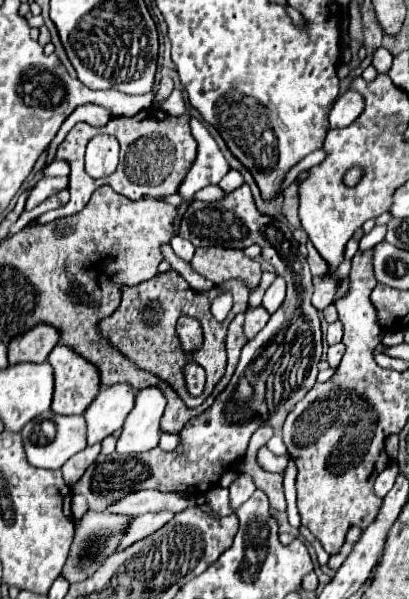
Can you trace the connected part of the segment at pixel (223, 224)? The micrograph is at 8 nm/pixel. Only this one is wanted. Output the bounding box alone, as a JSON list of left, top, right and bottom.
[72,185,322,511]

